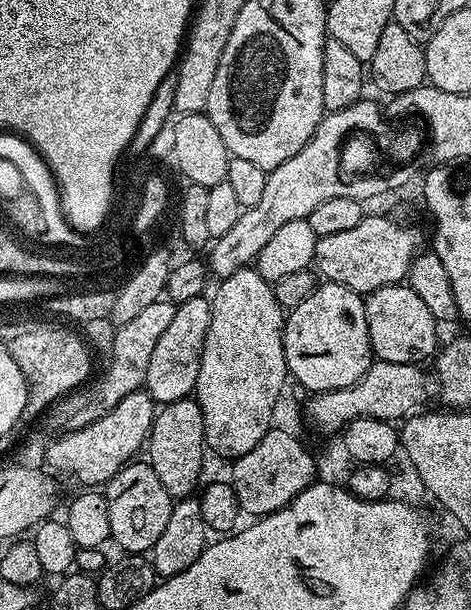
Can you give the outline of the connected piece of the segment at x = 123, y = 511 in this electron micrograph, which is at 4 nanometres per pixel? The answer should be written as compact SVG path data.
M132 461L122 467L105 484L105 494L109 505L110 542L116 543L123 553L150 552L153 541L157 541L157 537L161 537L165 530L165 525L169 525L173 506L171 494L167 492L165 485L161 485L150 463Z

